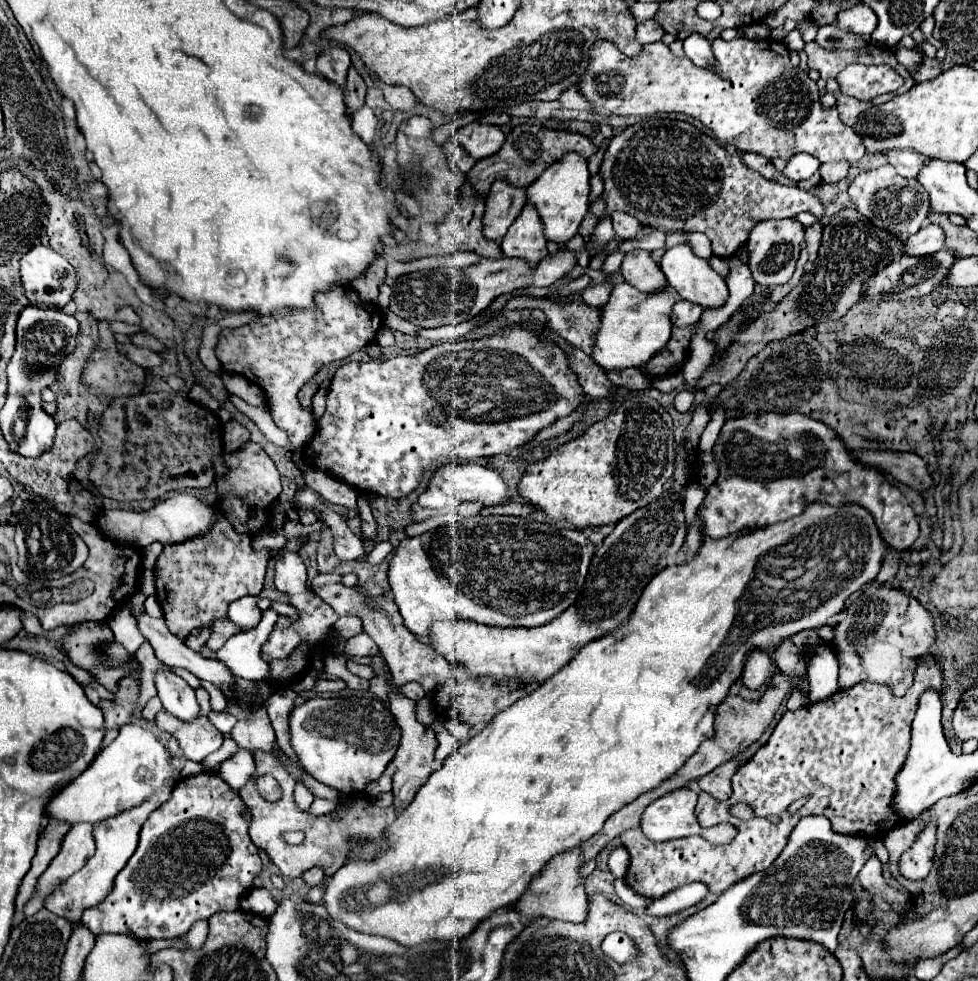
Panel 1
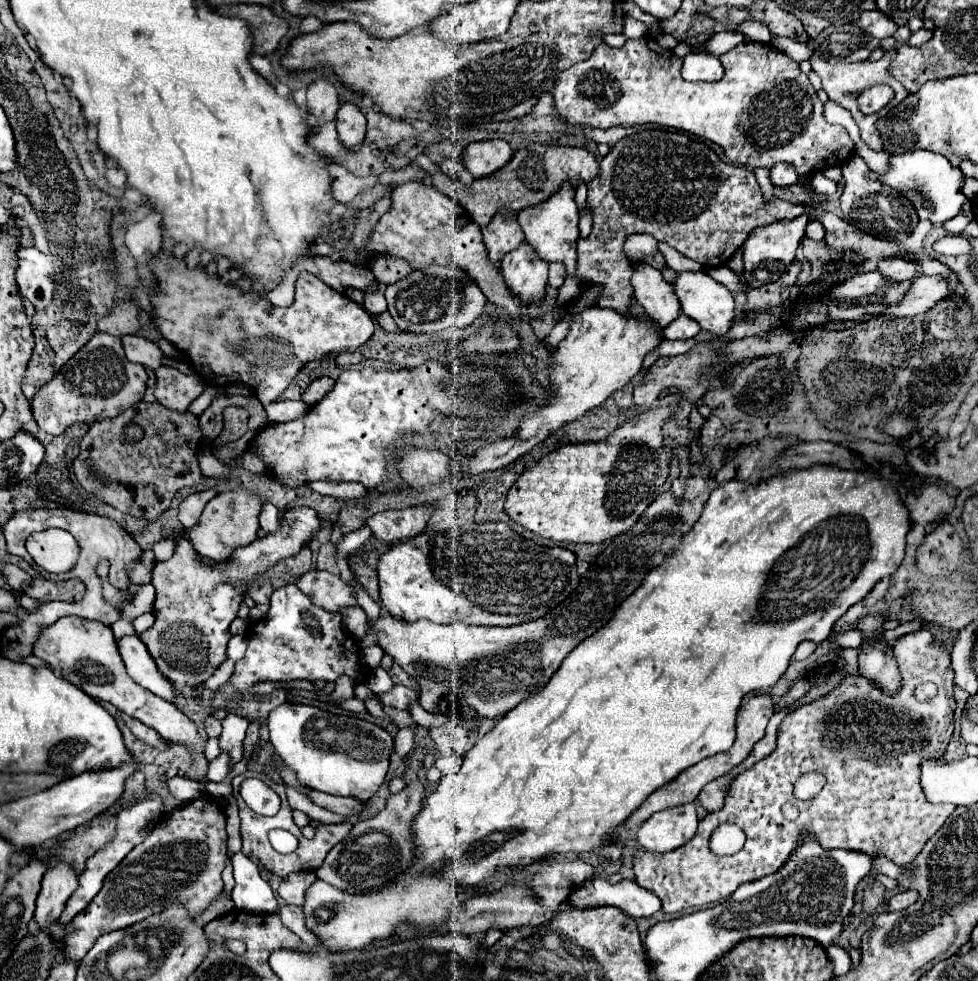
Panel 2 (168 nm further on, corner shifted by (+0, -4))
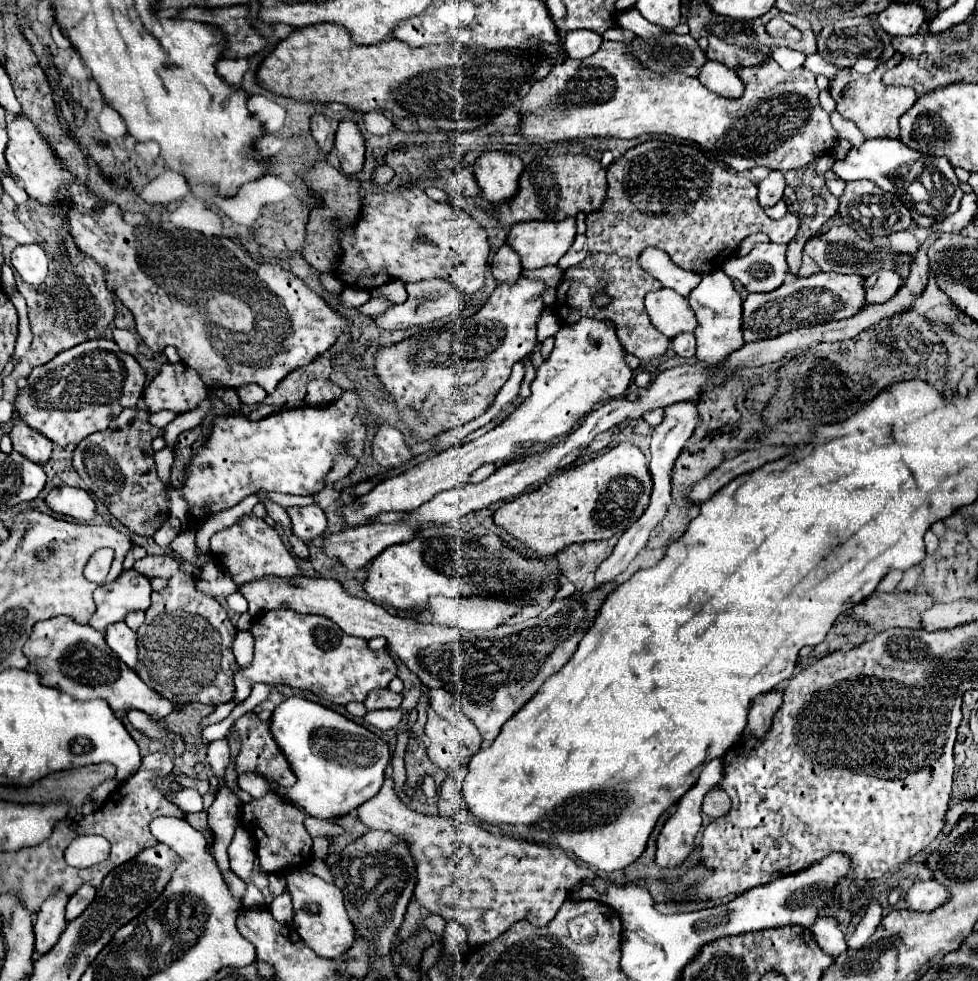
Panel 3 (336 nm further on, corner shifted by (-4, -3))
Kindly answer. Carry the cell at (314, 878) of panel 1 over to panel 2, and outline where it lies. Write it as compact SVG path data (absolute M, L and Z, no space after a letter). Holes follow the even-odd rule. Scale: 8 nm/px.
M295 872L281 882L277 892L285 904L301 906L305 902L305 892L315 882L315 878L315 872Z

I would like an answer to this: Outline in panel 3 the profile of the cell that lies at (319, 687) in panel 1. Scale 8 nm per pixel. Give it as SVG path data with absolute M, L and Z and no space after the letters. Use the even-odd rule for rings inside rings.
M379 689L379 691L371 691L365 699L365 707L371 709L397 709L403 701L401 693L393 693L391 689Z

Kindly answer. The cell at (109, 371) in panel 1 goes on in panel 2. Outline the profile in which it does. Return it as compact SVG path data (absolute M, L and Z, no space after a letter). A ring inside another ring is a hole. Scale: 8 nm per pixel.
M97 332L71 360L67 360L55 376L37 390L31 400L31 412L39 428L51 436L63 434L73 424L93 424L121 414L143 398L147 372L141 364L125 358L117 336Z

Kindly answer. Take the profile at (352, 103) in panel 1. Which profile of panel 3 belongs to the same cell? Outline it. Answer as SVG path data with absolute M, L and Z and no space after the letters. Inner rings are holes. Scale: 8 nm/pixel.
M339 121L335 135L335 149L339 159L339 169L345 175L361 171L365 159L365 139L355 121Z

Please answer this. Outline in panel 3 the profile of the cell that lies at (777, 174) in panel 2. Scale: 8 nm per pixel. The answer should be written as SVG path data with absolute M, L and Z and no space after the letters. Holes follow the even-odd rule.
M769 171L769 175L759 183L759 203L761 207L769 207L783 197L785 179L781 171Z

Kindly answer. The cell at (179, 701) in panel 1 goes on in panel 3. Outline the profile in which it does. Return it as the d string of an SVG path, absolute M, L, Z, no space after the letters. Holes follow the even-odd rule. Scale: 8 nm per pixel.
M115 623L105 631L107 645L127 663L131 669L137 667L137 635L127 627L127 623Z

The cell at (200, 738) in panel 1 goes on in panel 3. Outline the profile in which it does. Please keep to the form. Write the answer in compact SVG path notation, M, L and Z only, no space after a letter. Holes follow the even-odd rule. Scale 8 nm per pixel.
M55 617L55 619L49 619L49 621L39 621L35 623L33 627L33 633L29 635L25 647L23 647L23 653L29 657L31 665L37 667L37 673L41 675L43 679L43 685L49 685L49 687L57 687L59 691L75 697L75 699L105 699L109 703L109 707L113 711L143 711L147 715L157 715L161 719L165 719L167 715L173 713L175 705L171 701L167 701L163 695L159 695L157 691L151 691L151 687L147 687L139 675L135 675L133 669L129 669L109 647L107 647L107 641L105 641L105 635L95 631L91 625L79 625L79 623L73 623L73 619L67 619L67 617Z

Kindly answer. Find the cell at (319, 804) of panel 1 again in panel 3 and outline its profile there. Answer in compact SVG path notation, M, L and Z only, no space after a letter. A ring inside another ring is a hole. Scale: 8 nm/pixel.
M324 837L313 838L312 853L315 858L324 860L329 853L330 842ZM327 841L327 848L326 848Z

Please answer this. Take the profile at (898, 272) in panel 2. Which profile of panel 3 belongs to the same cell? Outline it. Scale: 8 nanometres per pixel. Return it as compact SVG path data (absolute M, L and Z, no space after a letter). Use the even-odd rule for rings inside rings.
M879 269L871 277L865 279L865 291L867 291L867 303L885 303L889 301L897 289L901 287L903 277L897 271Z

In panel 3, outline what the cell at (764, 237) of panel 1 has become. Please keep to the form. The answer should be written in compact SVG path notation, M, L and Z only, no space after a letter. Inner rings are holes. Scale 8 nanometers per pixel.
M761 243L745 257L731 257L723 265L723 271L739 279L741 285L751 293L769 293L781 287L787 279L785 245Z

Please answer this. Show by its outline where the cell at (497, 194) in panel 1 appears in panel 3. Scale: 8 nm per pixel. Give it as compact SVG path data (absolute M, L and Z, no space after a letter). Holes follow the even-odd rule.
M503 243L499 247L499 251L495 253L493 261L491 261L491 271L493 271L493 277L497 283L513 283L519 273L523 271L521 263L519 263L519 257L515 255L515 251L511 251L511 245L509 243Z

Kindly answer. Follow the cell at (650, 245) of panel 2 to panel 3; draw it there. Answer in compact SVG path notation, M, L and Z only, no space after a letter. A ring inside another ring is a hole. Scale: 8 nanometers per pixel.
M657 247L643 249L643 255L639 255L639 265L647 273L651 273L651 277L661 281L663 287L669 287L683 297L687 297L691 289L697 287L701 281L701 275L693 271L683 271L679 265L671 263L671 257L665 251L659 251Z

